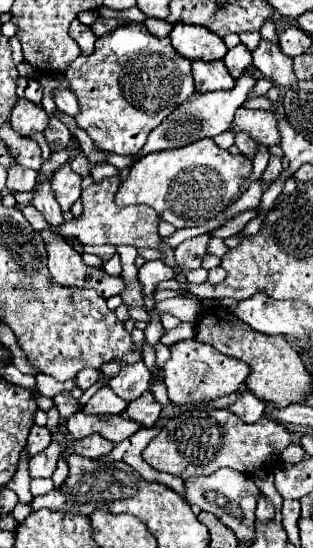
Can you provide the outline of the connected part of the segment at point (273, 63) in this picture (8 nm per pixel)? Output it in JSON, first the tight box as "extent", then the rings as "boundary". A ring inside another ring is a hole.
{"extent":[253,40,297,88],"boundary":[[[261,40],[253,50],[253,66],[281,88],[291,88],[297,84],[297,78],[293,74],[293,60],[281,52],[279,44]]]}

